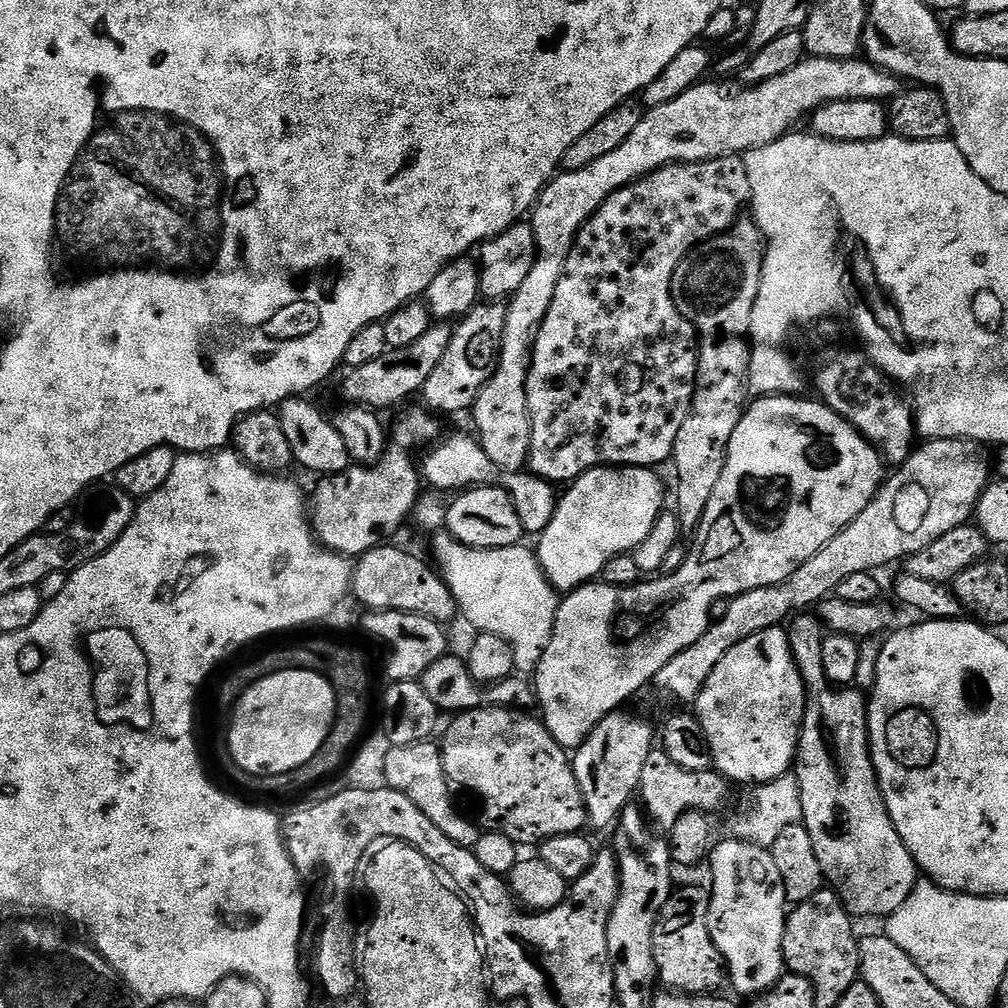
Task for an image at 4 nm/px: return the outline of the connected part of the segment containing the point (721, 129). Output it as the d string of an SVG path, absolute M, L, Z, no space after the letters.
M817 56L801 60L798 66L794 66L794 70L786 70L786 74L778 74L778 78L770 78L761 84L745 87L743 89L745 92L740 92L737 96L732 96L731 90L723 88L720 84L708 83L701 82L694 85L690 90L686 90L686 94L678 94L674 102L666 102L666 106L647 109L642 123L630 133L630 138L626 138L626 142L622 142L622 146L618 146L618 150L598 158L598 162L586 166L586 170L561 171L552 177L550 183L540 193L530 213L530 223L536 239L536 261L526 277L526 282L522 282L522 286L507 305L506 330L500 347L500 361L496 363L496 372L486 382L486 386L482 386L470 409L470 416L476 419L475 431L478 433L482 450L486 450L486 458L490 458L490 462L501 473L525 471L528 456L532 453L532 423L526 402L526 378L532 365L532 347L538 338L538 330L546 318L546 310L550 310L550 302L554 302L554 290L558 286L558 278L562 278L564 273L572 243L575 242L582 225L600 209L606 198L610 198L610 194L622 190L634 180L641 180L659 168L665 168L667 164L700 164L704 160L718 160L722 156L743 154L752 148L772 144L789 135L790 130L799 125L796 123L804 115L805 119L830 102L839 100L888 102L902 88L901 81L897 77L882 71L881 68L875 68L867 59L830 60Z

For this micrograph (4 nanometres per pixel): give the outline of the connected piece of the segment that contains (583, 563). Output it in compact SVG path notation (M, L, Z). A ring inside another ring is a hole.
M605 466L591 468L567 485L568 493L565 496L563 493L557 499L554 518L550 518L550 526L546 526L546 530L539 533L540 545L535 545L534 548L540 559L540 569L557 593L567 594L584 584L593 583L603 573L610 558L632 554L640 543L646 541L647 535L666 508L664 484L658 473L656 468Z

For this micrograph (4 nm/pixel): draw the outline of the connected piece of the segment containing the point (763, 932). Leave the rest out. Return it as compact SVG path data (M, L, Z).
M727 838L715 845L710 853L712 864L712 884L710 883L710 910L708 911L708 929L714 946L718 946L720 957L726 965L726 980L737 992L735 995L755 998L769 992L786 975L784 962L784 924L788 921L789 903L786 886L782 882L782 873L778 871L771 851L750 844L746 840Z

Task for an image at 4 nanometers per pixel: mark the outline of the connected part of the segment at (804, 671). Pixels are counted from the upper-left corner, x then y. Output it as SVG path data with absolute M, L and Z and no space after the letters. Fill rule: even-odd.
M800 614L787 629L792 657L804 680L806 703L794 777L800 787L798 812L814 842L824 879L844 903L849 916L887 918L910 898L918 869L910 850L898 838L886 810L868 747L868 701L863 691L848 686L837 690L826 678L822 646L826 629L812 614Z

